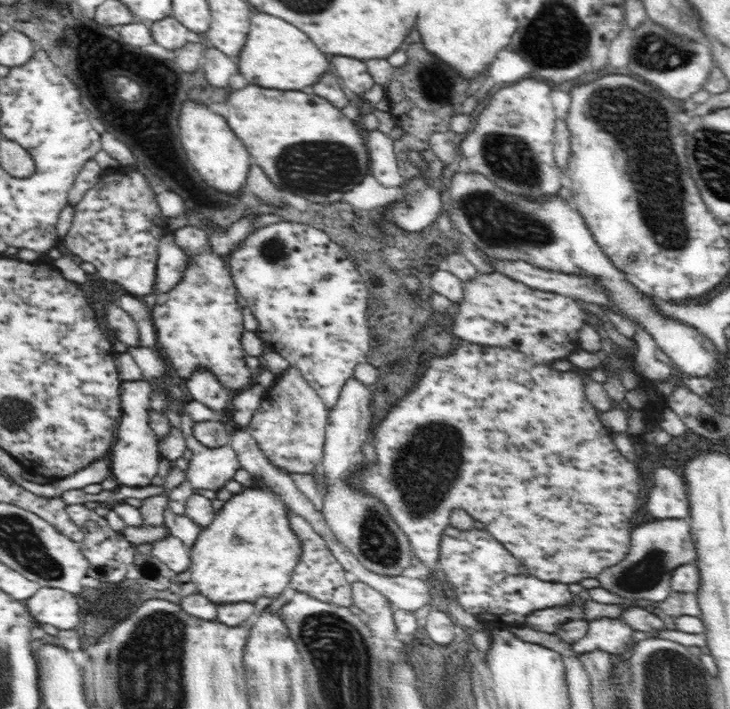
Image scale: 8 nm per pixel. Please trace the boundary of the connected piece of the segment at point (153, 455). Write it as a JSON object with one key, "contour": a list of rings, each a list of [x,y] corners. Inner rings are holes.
{"contour":[[[146,380],[121,382],[122,417],[117,428],[116,439],[112,448],[111,471],[120,486],[142,488],[157,481],[158,465],[162,455],[158,450],[158,436],[152,431],[148,422],[150,395],[154,385]]]}

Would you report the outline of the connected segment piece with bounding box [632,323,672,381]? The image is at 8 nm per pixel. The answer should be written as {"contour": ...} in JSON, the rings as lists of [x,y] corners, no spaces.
{"contour":[[[633,323],[633,325],[636,331],[633,340],[637,344],[638,351],[634,354],[632,366],[634,366],[636,373],[652,381],[661,381],[672,377],[670,367],[656,359],[657,344],[654,337],[640,323]]]}

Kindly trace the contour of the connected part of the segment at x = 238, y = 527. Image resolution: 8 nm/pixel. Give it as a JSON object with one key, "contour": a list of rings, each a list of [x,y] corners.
{"contour":[[[258,479],[253,486],[243,487],[242,492],[226,500],[215,514],[213,522],[202,530],[191,546],[191,563],[188,569],[192,574],[191,581],[198,586],[196,590],[214,604],[254,603],[260,597],[278,597],[289,584],[301,556],[301,542],[289,527],[288,513],[279,495]]]}

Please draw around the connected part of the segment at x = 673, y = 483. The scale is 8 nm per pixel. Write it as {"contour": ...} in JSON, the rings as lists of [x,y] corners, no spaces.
{"contour":[[[666,466],[654,468],[656,484],[650,492],[646,510],[652,518],[689,518],[689,502],[685,480]]]}

